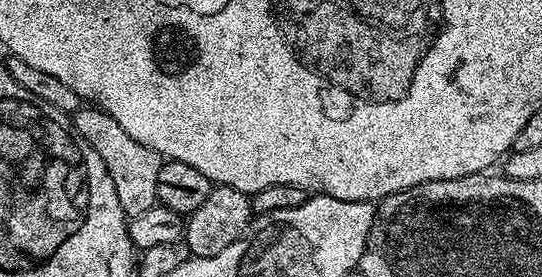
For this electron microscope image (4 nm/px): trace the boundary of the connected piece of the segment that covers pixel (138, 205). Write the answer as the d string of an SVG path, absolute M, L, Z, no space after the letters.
M82 107L72 114L73 129L103 159L103 167L107 167L107 175L111 175L111 183L115 183L115 195L119 195L119 207L123 207L126 218L140 215L153 205L158 204L155 186L159 184L159 171L163 164L160 153L151 147L139 143L139 139L131 139L111 115L96 107Z

